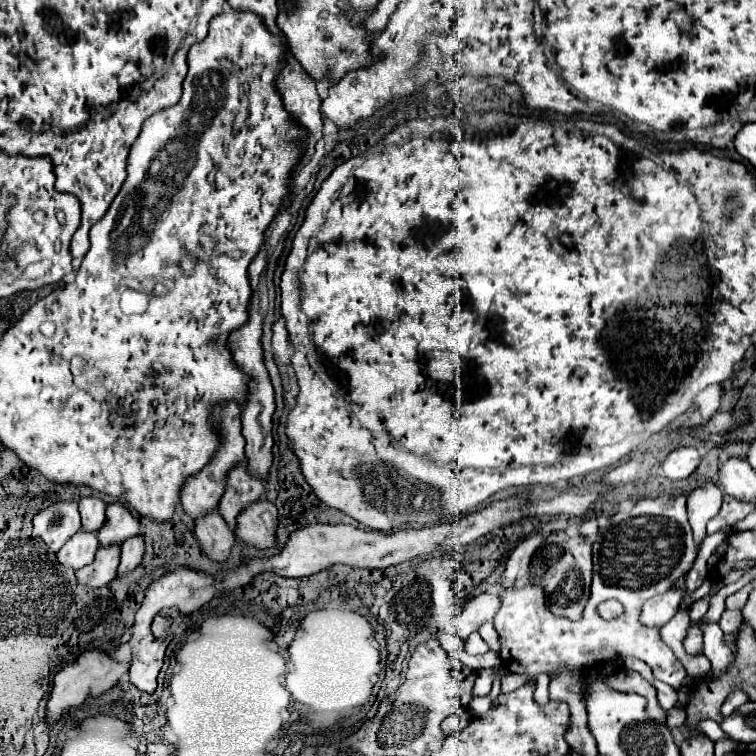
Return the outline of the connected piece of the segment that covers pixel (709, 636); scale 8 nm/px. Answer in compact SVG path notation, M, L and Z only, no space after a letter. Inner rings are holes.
M706 623L703 629L703 653L711 661L711 671L709 677L721 677L725 669L733 663L733 653L735 653L735 641L725 643L724 633L718 623Z

